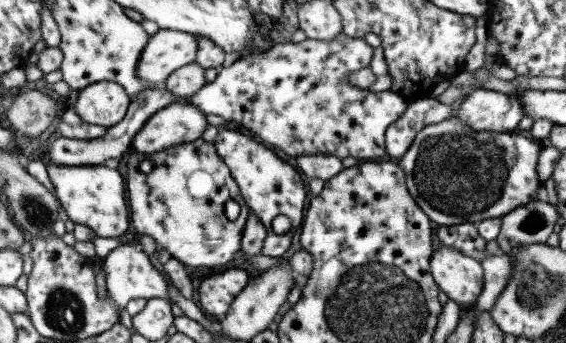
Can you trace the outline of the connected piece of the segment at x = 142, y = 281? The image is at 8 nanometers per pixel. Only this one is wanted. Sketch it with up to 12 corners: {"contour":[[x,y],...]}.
{"contour":[[139,247],[102,257],[106,293],[119,311],[132,299],[167,298],[163,276]]}

